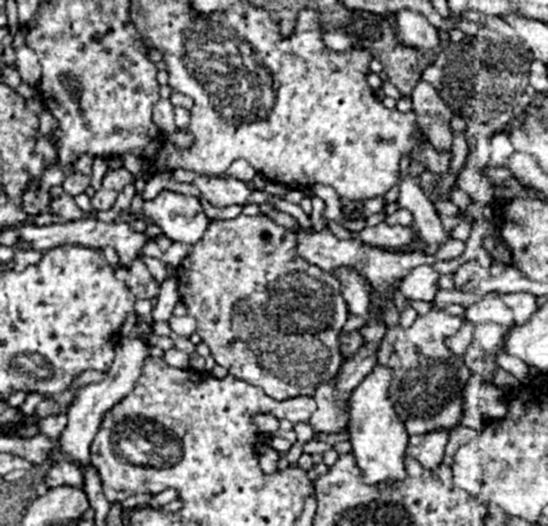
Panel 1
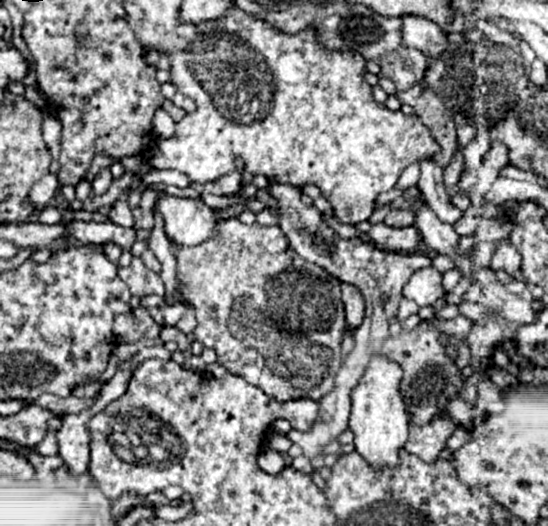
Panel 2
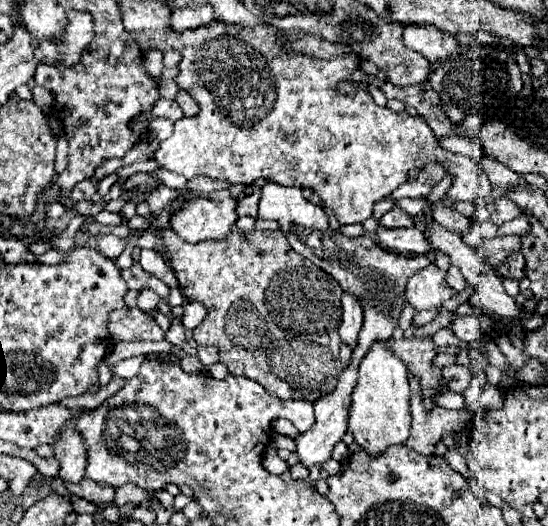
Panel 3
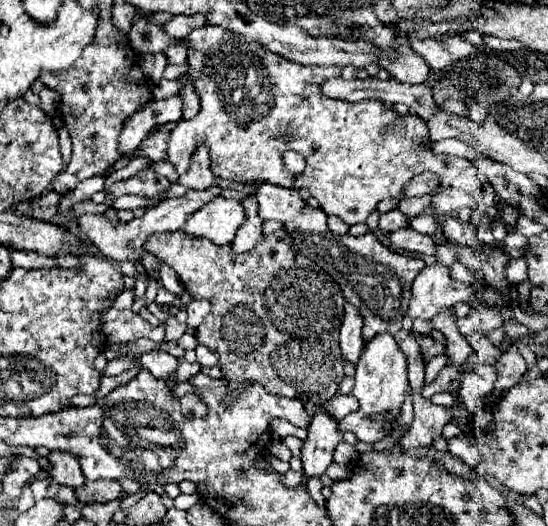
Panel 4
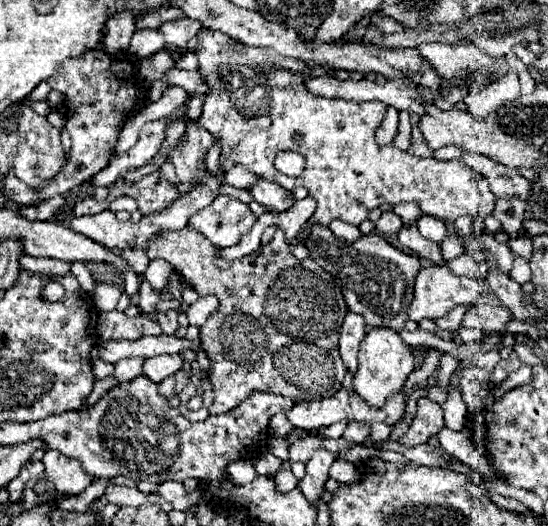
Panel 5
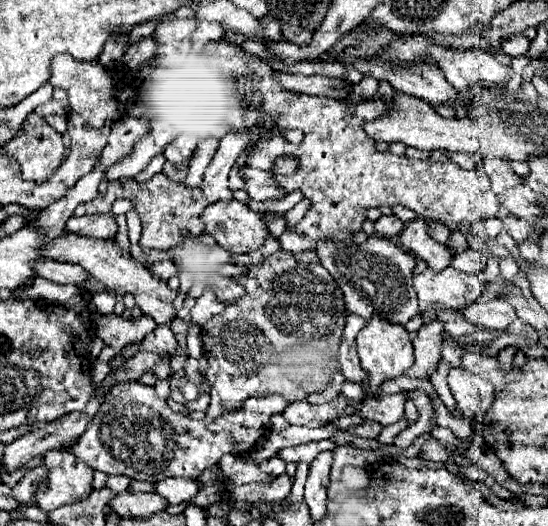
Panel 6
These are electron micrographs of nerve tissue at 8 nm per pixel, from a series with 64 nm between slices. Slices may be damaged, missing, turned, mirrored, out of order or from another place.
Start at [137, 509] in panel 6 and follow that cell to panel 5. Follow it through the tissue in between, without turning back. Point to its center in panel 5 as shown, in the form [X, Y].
[124, 498]

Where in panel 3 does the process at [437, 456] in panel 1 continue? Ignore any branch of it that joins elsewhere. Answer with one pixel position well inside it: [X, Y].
[428, 426]

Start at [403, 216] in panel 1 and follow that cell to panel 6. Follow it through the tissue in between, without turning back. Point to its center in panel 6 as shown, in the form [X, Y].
[390, 226]

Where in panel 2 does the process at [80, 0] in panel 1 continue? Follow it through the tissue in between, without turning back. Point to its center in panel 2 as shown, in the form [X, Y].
[105, 93]

